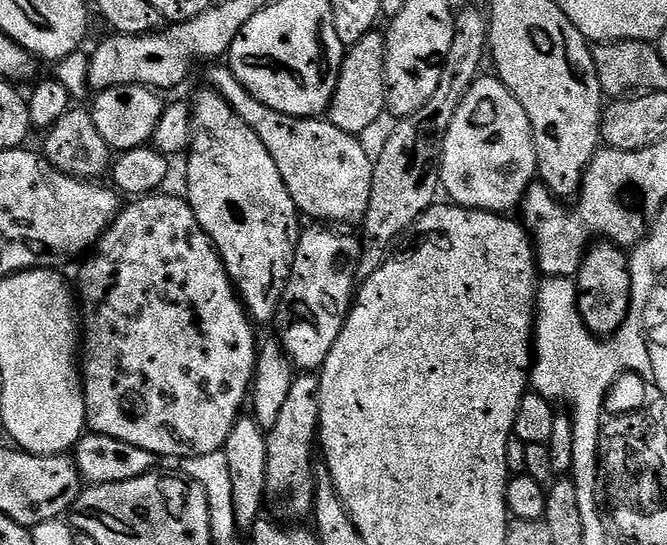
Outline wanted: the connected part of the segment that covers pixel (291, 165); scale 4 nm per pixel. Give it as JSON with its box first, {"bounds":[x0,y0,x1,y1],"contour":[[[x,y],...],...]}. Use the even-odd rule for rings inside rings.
{"bounds":[207,62,373,226],"contour":[[[216,62],[211,65],[208,72],[207,83],[215,92],[222,94],[226,102],[258,134],[262,146],[270,150],[270,158],[274,158],[274,166],[278,166],[278,174],[282,174],[282,182],[286,182],[286,190],[290,190],[290,198],[294,198],[294,206],[305,217],[308,216],[312,222],[323,222],[328,226],[344,226],[340,224],[359,225],[363,221],[366,210],[370,206],[370,186],[372,185],[373,157],[368,157],[364,149],[364,140],[359,136],[346,134],[346,130],[338,130],[326,118],[301,118],[298,116],[287,116],[281,112],[275,112],[270,106],[258,102],[242,82],[233,74],[227,63]]]}

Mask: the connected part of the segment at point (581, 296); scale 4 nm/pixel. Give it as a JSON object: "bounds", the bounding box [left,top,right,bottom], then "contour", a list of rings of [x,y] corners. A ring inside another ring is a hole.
{"bounds":[574,242,632,338],"contour":[[[611,242],[593,243],[574,279],[581,324],[585,324],[597,338],[616,335],[616,331],[626,322],[630,310],[632,265],[629,253]]]}

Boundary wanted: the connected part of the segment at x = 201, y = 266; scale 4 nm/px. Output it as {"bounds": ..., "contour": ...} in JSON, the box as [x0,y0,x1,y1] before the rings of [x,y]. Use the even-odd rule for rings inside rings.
{"bounds":[78,195,258,458],"contour":[[[164,195],[142,196],[125,203],[111,226],[101,234],[94,251],[79,265],[81,268],[78,304],[82,309],[82,383],[86,424],[95,435],[118,438],[122,442],[130,442],[130,446],[142,446],[142,450],[150,450],[158,458],[164,456],[187,458],[214,454],[223,449],[230,430],[242,415],[240,407],[243,404],[245,407],[246,397],[252,386],[252,376],[256,373],[258,339],[256,340],[255,332],[257,329],[236,294],[236,287],[224,269],[218,250],[212,245],[212,239],[206,234],[206,230],[202,230],[198,218],[194,218],[194,210],[188,205],[187,199],[183,195]]]}

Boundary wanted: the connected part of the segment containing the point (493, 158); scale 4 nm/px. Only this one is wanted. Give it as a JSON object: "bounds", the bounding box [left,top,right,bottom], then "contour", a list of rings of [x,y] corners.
{"bounds":[440,75,537,214],"contour":[[[481,75],[474,86],[470,86],[466,98],[462,98],[462,106],[458,106],[454,122],[450,122],[450,130],[444,139],[440,183],[446,196],[448,192],[447,199],[462,208],[508,214],[511,213],[511,208],[521,207],[528,187],[537,176],[534,138],[530,130],[530,118],[526,118],[526,110],[518,106],[518,98],[514,98],[514,94],[510,94],[510,90],[506,90],[506,86],[495,75]]]}

